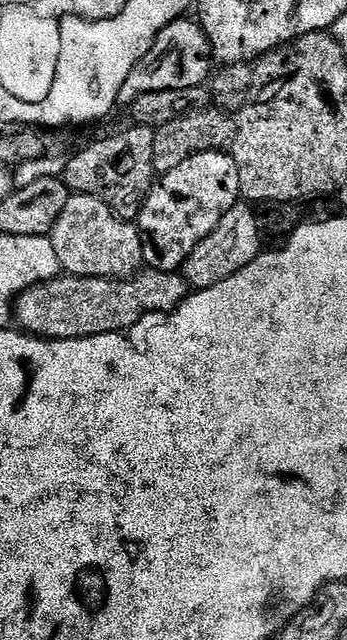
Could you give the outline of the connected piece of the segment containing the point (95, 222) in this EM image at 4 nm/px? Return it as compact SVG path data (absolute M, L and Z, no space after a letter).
M75 193L70 196L68 209L59 224L60 246L65 246L67 263L73 266L73 275L90 275L100 279L120 279L144 272L151 263L151 243L146 232L128 223L124 214L118 213L100 195Z

